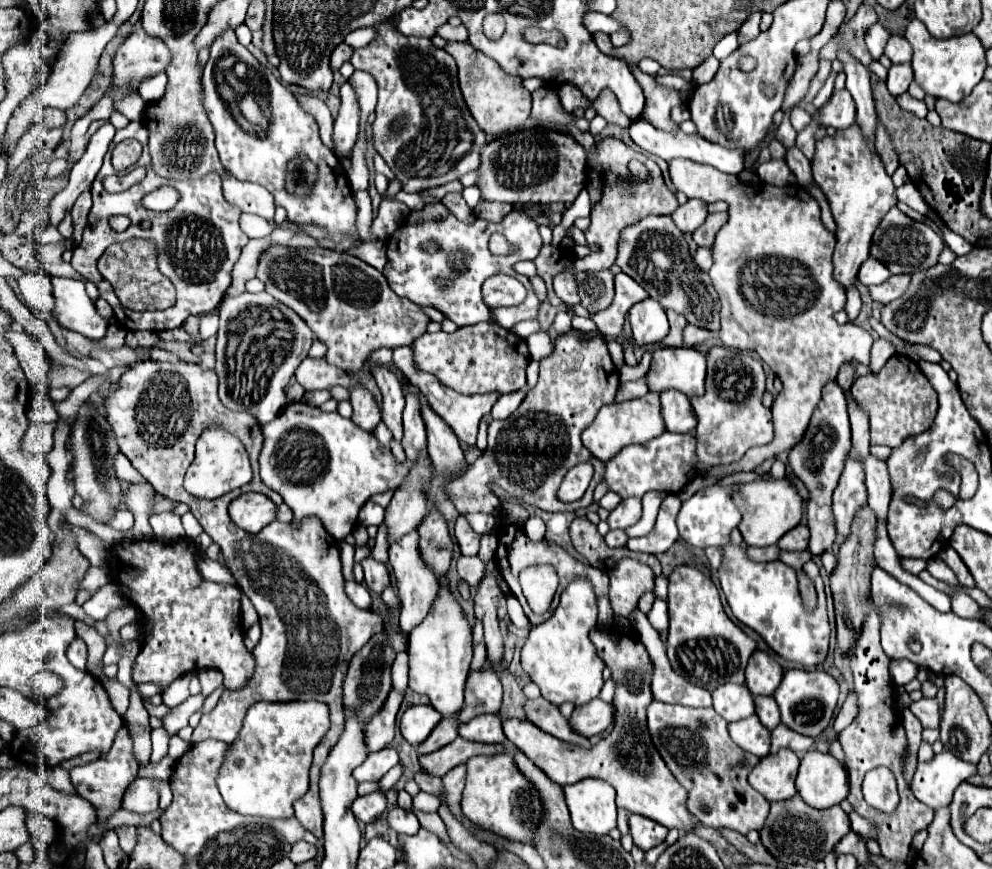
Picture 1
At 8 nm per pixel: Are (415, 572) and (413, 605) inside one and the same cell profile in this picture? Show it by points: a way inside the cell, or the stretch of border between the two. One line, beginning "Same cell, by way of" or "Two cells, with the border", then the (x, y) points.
Same cell, by way of (416, 602)

